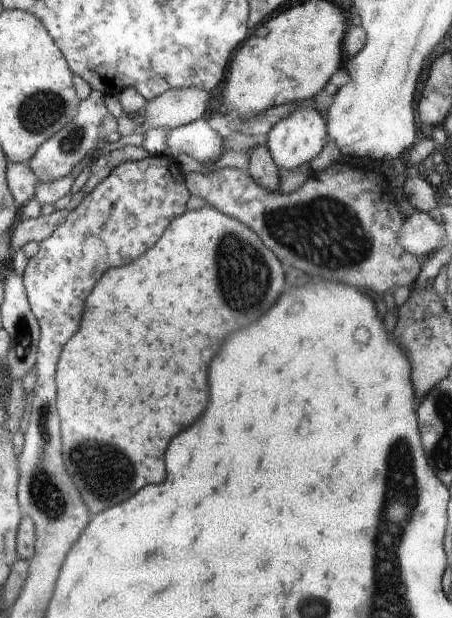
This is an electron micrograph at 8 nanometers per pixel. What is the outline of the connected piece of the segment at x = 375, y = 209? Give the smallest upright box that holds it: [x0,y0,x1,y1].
[186,163,420,297]

